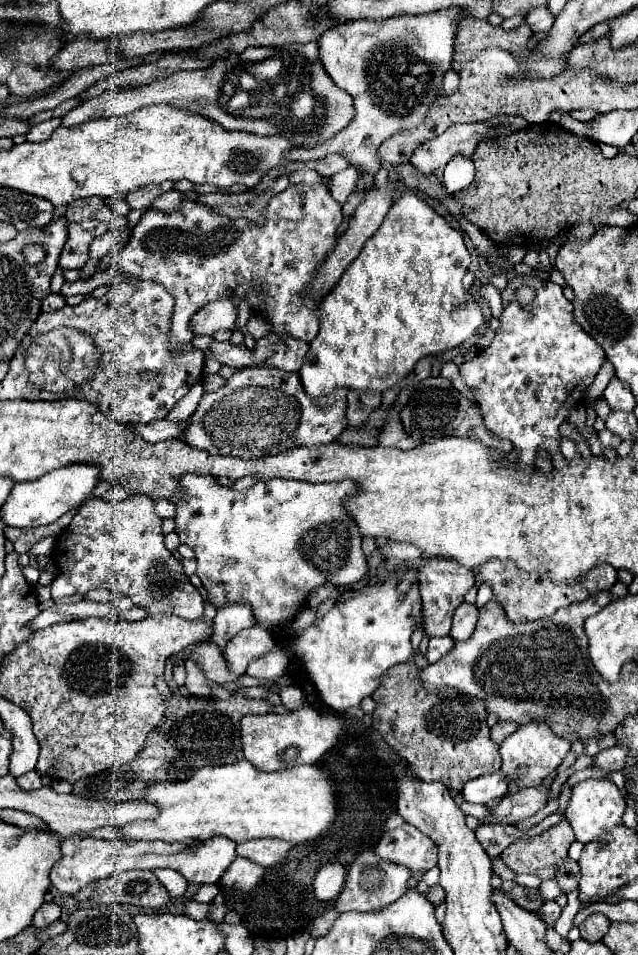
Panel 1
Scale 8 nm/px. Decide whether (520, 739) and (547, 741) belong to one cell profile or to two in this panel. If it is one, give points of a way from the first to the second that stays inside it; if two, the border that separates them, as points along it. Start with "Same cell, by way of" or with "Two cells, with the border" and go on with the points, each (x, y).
Same cell, by way of (533, 739)

